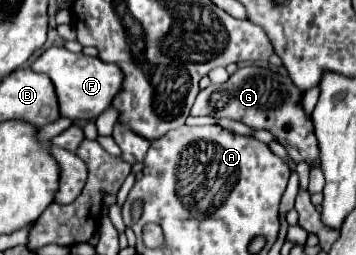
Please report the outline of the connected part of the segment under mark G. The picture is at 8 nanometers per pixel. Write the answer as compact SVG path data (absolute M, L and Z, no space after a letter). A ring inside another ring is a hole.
M249 66L249 68L239 68L225 84L215 86L215 88L205 88L199 92L191 114L193 116L223 116L223 118L231 118L231 120L239 120L249 124L253 130L271 130L275 134L275 138L287 148L289 156L295 162L307 160L309 166L319 164L319 148L317 148L317 138L313 134L313 124L311 118L303 112L301 108L301 96L303 92L299 92L295 88L293 82L289 82L289 76L277 74L275 82L273 82L275 74L267 68L259 68L259 66Z

